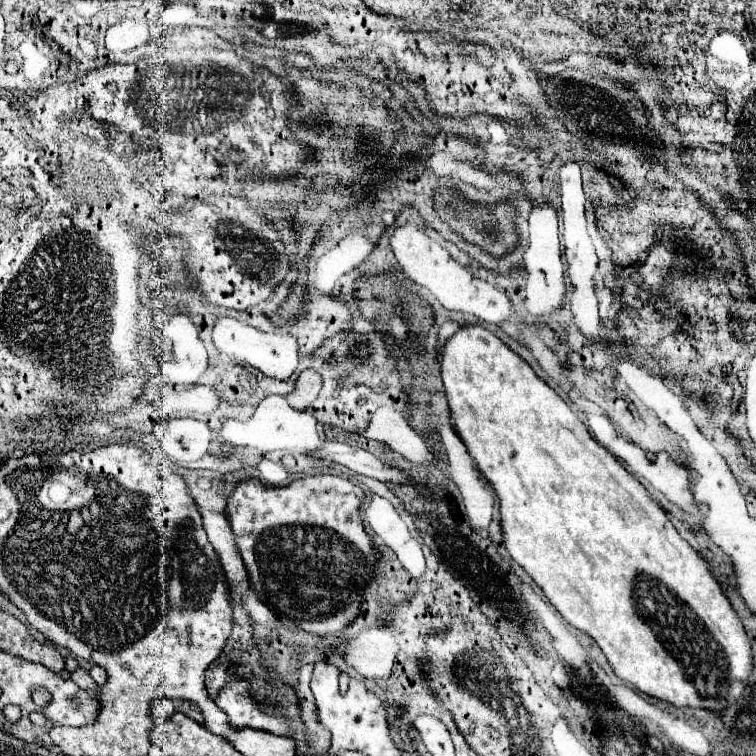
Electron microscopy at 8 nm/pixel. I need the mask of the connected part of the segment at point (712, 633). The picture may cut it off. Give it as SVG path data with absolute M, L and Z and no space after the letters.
M462 326L442 348L440 362L442 362L442 380L444 380L454 428L458 436L462 438L462 442L466 444L468 454L476 460L480 472L494 486L500 498L504 546L510 552L510 556L528 572L528 576L542 588L544 596L562 614L562 618L574 628L590 634L602 648L614 674L650 698L672 704L676 708L688 706L688 708L704 708L712 712L722 712L730 708L732 704L736 704L742 698L744 686L750 682L752 668L754 668L752 648L750 648L746 630L738 614L732 610L730 600L726 598L718 580L712 576L702 556L678 534L678 530L666 516L666 510L660 504L656 504L652 496L648 494L648 490L632 474L628 474L626 468L604 446L600 446L588 434L586 426L568 408L568 404L542 378L538 378L536 372L518 354L514 354L490 330L482 326Z

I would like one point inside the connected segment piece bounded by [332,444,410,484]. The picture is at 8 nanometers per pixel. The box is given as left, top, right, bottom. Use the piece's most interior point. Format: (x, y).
(359, 461)

